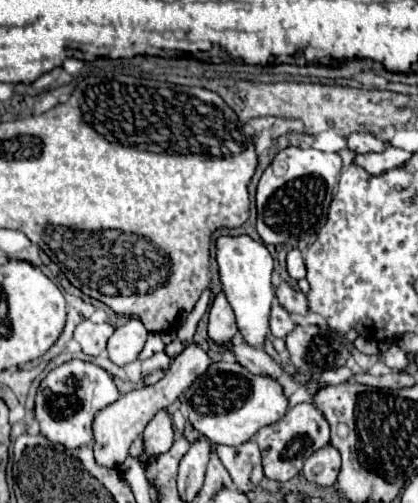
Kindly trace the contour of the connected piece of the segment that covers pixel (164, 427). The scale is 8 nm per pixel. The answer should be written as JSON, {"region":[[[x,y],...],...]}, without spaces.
{"region":[[[159,411],[149,421],[149,425],[143,431],[143,439],[145,439],[145,451],[141,455],[141,461],[147,461],[151,455],[169,451],[169,447],[173,445],[173,425],[167,411]]]}

